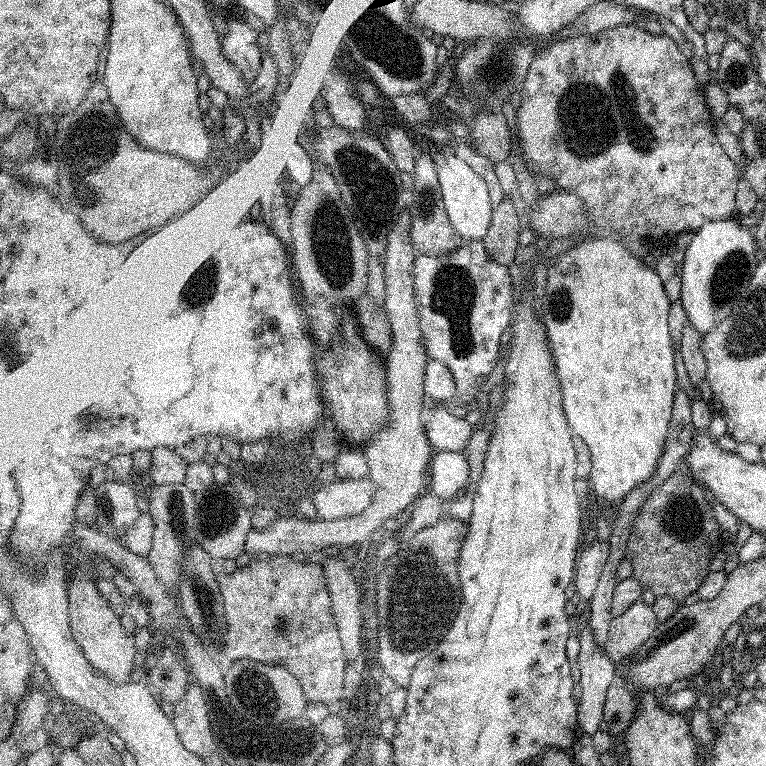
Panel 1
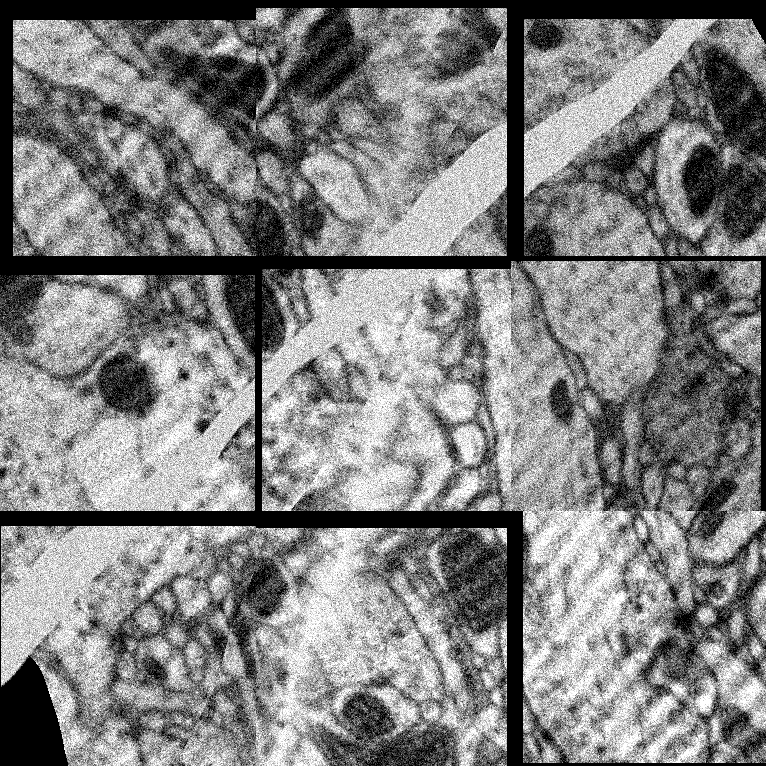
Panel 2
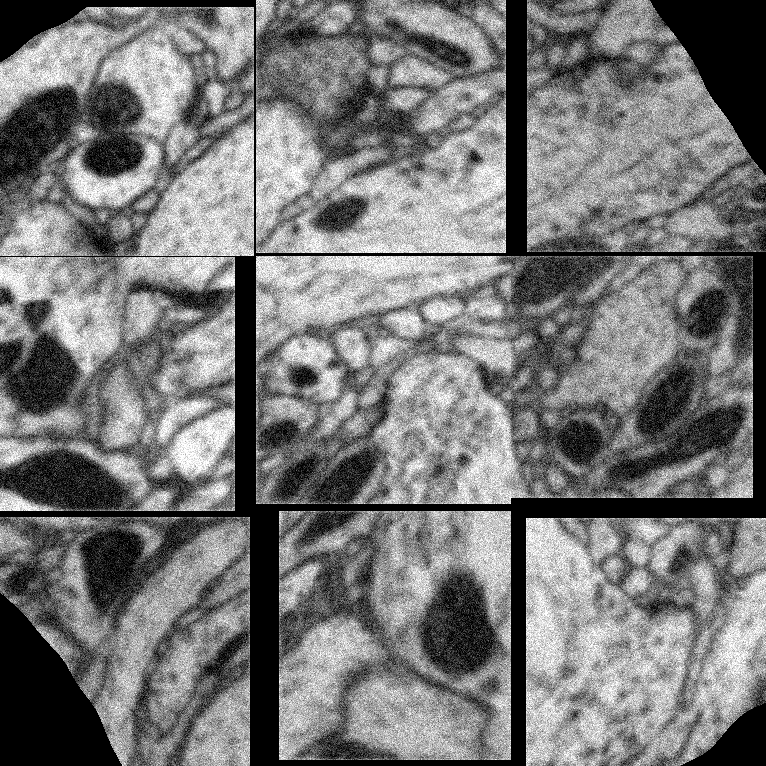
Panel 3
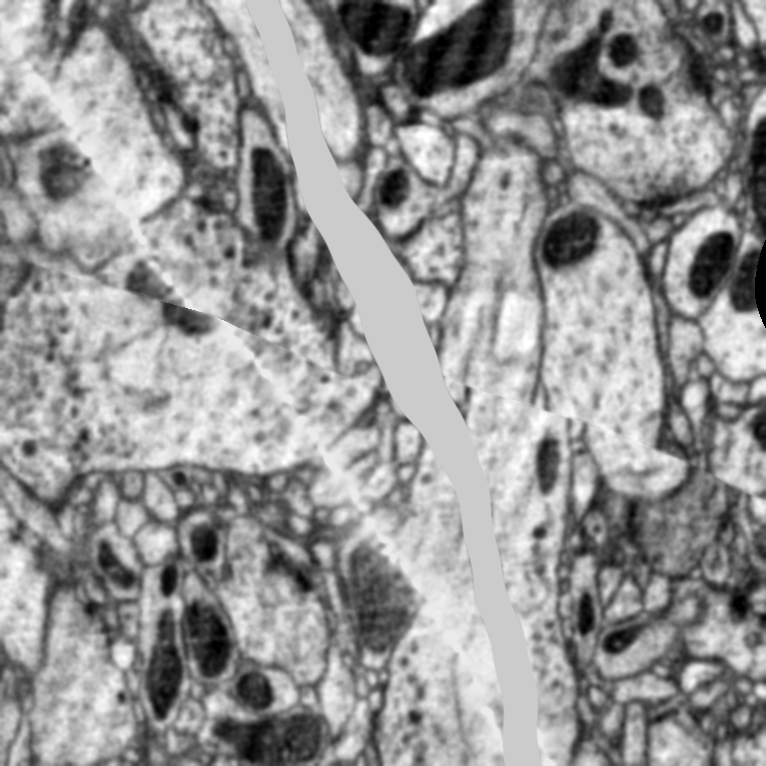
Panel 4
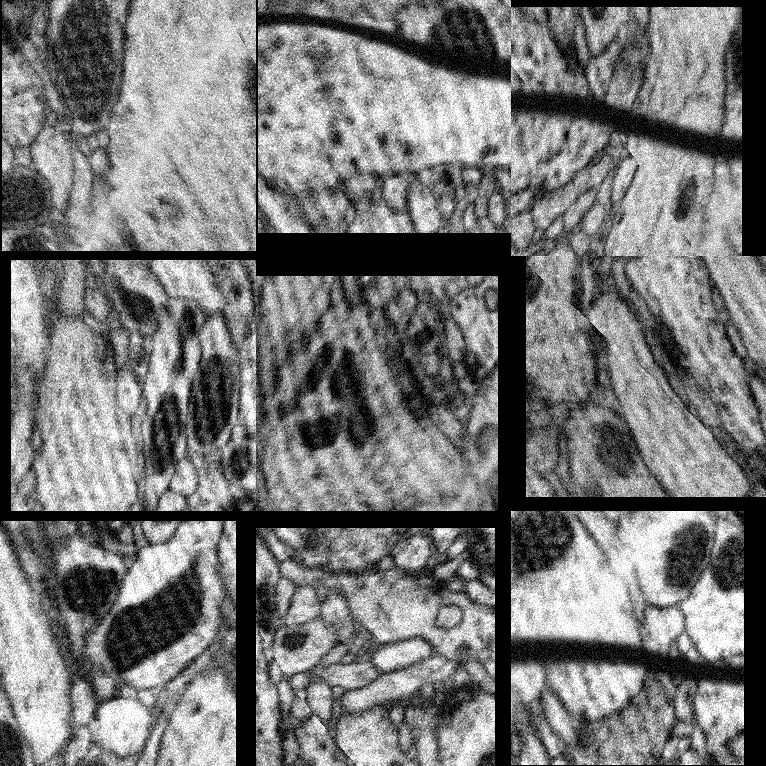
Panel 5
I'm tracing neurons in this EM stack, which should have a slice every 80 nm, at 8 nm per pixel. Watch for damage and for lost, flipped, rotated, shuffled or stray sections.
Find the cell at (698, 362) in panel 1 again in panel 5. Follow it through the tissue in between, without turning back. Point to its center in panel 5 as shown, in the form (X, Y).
(661, 626)

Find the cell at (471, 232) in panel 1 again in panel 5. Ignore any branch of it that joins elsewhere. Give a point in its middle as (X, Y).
(125, 726)

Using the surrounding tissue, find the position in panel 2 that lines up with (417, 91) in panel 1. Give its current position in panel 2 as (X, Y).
(265, 105)

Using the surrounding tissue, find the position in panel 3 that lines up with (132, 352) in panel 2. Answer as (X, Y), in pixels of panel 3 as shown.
(421, 635)

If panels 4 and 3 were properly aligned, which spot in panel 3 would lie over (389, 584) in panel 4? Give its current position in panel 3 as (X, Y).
(555, 266)

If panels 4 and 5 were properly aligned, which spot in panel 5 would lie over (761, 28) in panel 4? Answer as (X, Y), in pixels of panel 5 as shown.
(469, 335)

